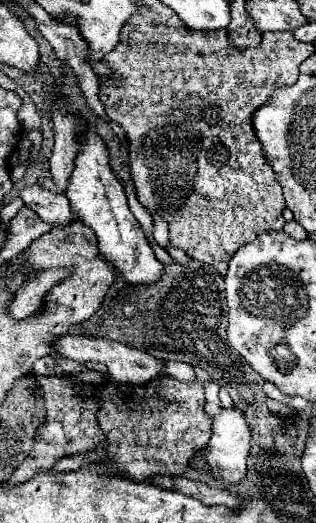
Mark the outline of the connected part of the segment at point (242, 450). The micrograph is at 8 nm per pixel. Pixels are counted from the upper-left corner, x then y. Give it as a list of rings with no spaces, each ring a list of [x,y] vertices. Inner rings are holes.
[[[204,383],[204,395],[206,395],[206,409],[208,415],[214,419],[212,425],[212,439],[210,443],[200,449],[196,455],[188,459],[188,465],[194,461],[194,457],[202,457],[204,463],[210,467],[210,475],[222,483],[240,483],[240,479],[246,475],[246,459],[248,459],[248,447],[250,447],[250,429],[248,423],[244,421],[242,413],[236,413],[236,409],[222,409],[220,399],[216,393],[214,383]]]

